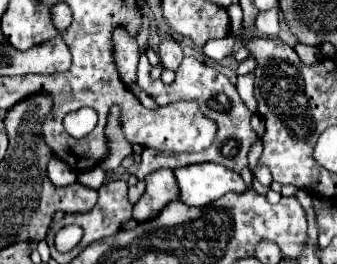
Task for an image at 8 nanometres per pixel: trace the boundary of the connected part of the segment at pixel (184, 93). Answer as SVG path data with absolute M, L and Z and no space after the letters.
M142 52L142 56L139 58L139 64L137 68L137 85L140 88L144 88L158 104L172 104L172 102L178 102L178 100L194 100L198 102L200 110L204 116L208 116L210 120L216 122L218 126L218 132L216 132L216 138L212 142L210 148L202 150L200 154L164 154L164 152L144 152L142 154L142 164L140 168L136 170L136 178L138 180L144 180L146 174L152 174L160 168L170 168L170 170L176 170L176 168L182 168L182 166L190 166L190 164L202 164L202 162L214 162L214 164L222 164L234 172L240 172L244 166L248 166L248 150L250 146L258 140L256 132L252 130L250 126L250 118L252 118L252 112L244 106L244 102L240 100L238 92L236 92L236 86L228 80L228 76L224 76L222 72L218 72L216 68L210 68L206 66L204 62L196 60L196 58L184 58L178 72L176 72L176 80L166 86L162 84L160 80L152 80L150 78L150 62L146 58L146 54Z

